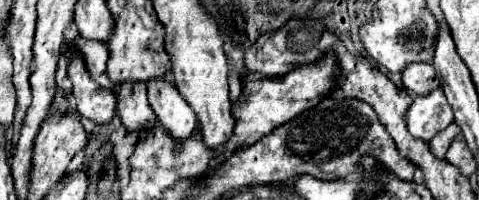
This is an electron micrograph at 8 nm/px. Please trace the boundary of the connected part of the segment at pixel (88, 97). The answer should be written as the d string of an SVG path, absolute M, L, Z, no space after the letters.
M64 40L66 56L68 56L68 78L74 86L72 96L76 102L76 110L98 124L110 122L116 114L116 96L108 88L100 88L88 74L82 54L74 48L72 40Z

